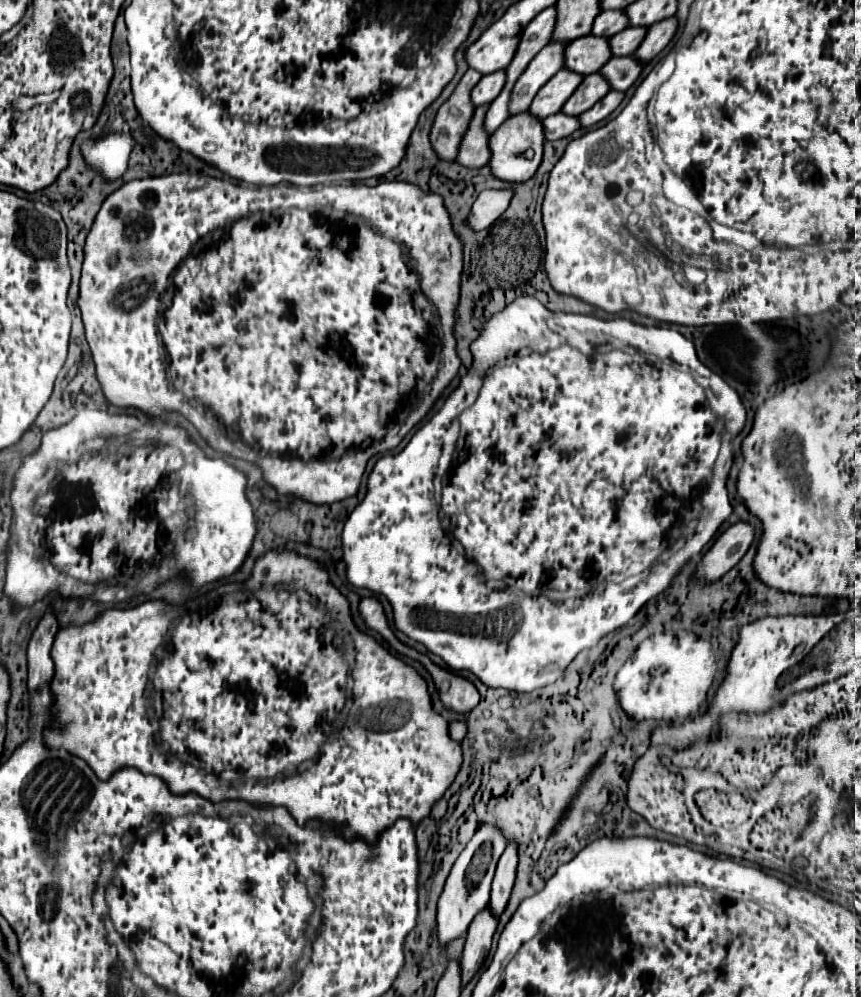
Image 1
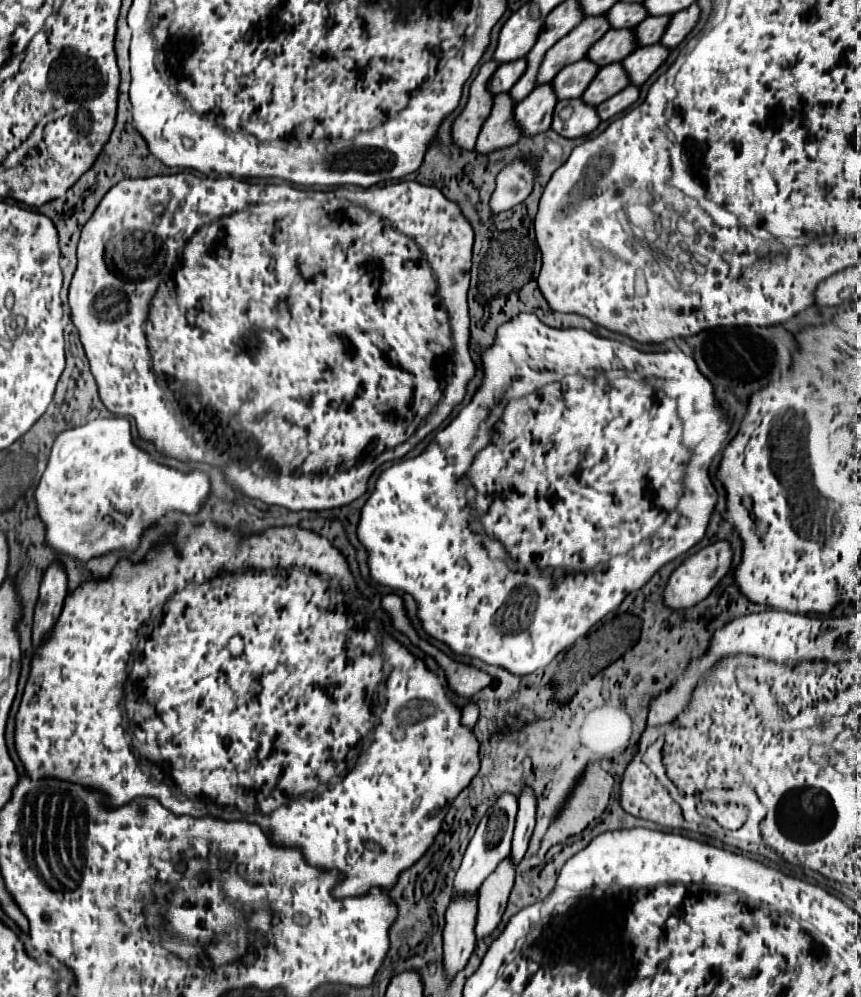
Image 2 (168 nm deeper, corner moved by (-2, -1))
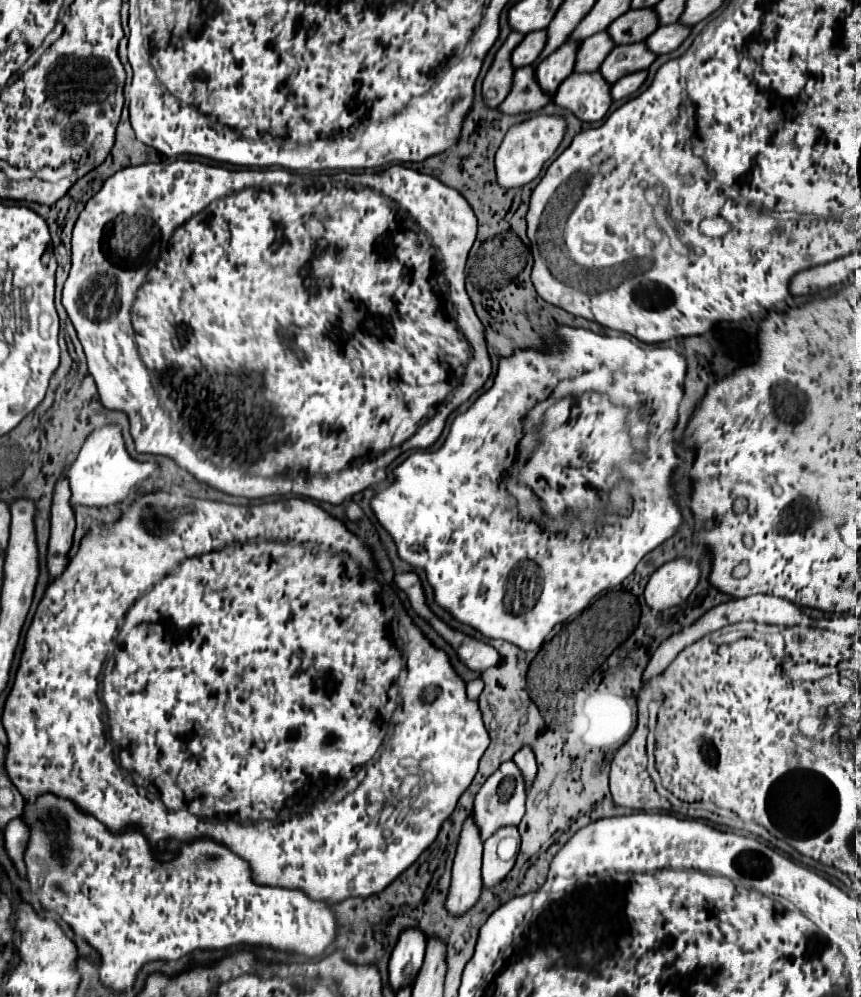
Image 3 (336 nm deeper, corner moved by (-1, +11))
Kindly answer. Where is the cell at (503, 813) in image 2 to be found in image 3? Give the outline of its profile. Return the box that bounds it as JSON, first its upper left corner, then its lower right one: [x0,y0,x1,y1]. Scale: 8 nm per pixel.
[474,760,526,840]

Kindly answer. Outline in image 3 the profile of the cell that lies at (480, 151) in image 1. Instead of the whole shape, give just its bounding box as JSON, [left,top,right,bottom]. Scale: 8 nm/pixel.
[498,66,552,114]

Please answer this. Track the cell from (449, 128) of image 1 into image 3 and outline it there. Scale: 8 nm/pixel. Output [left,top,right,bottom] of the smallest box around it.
[482,32,524,108]

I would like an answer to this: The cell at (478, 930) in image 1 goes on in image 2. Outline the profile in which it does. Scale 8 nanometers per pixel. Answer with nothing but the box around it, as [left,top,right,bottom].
[477,858,515,940]

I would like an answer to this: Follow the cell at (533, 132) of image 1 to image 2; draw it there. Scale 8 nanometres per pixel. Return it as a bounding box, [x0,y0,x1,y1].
[513,84,557,138]

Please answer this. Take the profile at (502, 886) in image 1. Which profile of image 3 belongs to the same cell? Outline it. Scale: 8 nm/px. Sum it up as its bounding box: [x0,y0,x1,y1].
[514,746,536,786]

